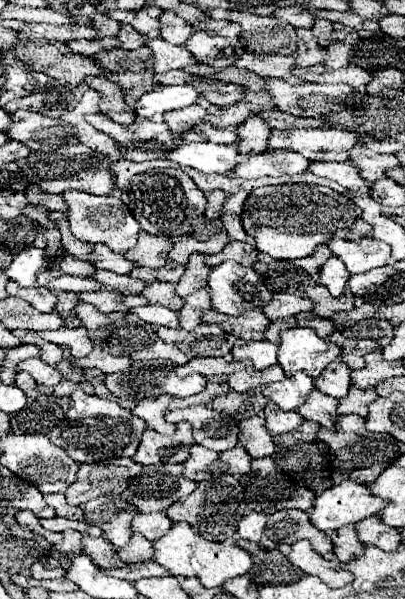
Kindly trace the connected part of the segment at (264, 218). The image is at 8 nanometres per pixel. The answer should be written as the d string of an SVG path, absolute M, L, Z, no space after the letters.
M276 185L276 187L260 187L254 189L242 207L242 227L246 235L254 237L254 247L260 253L266 253L274 259L298 259L314 253L314 249L326 243L326 237L340 237L340 239L360 239L370 233L370 225L362 221L360 209L342 193L336 193L330 187L320 185Z

